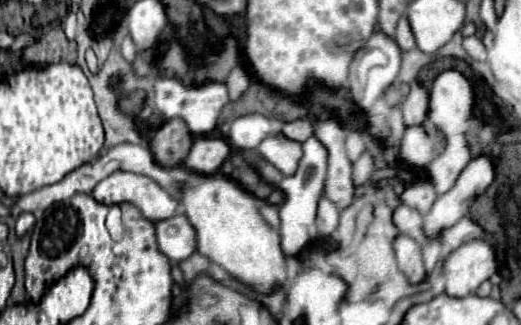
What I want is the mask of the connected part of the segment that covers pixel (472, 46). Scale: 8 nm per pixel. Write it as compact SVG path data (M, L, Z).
M476 36L464 38L464 50L466 50L472 58L486 58L486 48L484 48L482 40L476 38Z

